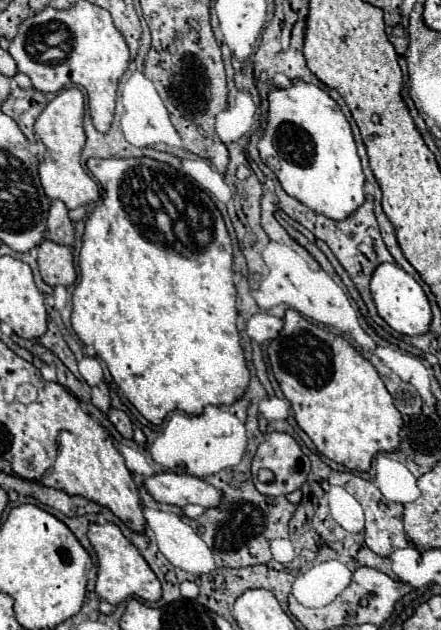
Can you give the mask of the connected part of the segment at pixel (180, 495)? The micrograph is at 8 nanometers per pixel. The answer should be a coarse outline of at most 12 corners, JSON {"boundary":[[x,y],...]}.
{"boundary":[[156,473],[146,489],[158,503],[210,509],[220,489],[188,473]]}

